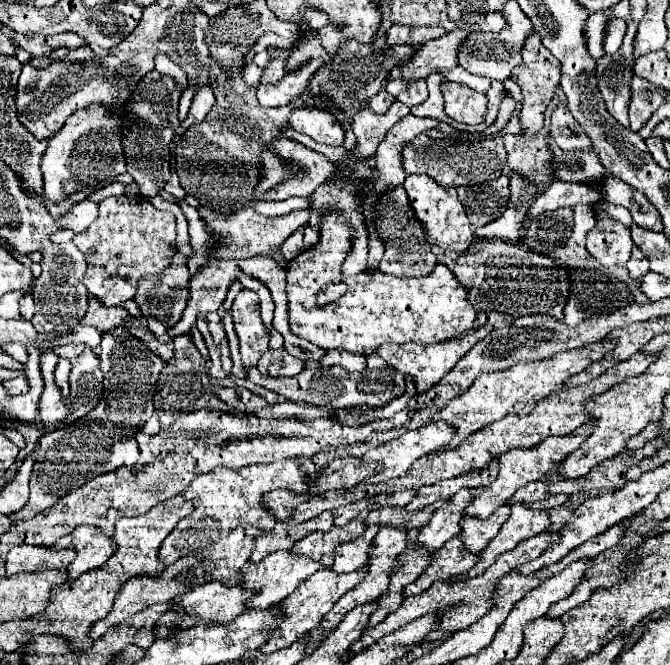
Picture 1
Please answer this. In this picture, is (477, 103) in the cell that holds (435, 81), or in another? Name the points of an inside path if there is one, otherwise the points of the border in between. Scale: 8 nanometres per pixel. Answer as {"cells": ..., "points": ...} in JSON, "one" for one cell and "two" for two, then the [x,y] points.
{"cells":"two","points":[[444,81],[441,84],[440,89],[444,98],[445,114],[447,114],[447,116],[449,116],[449,118],[452,118],[455,122],[465,124]]}

